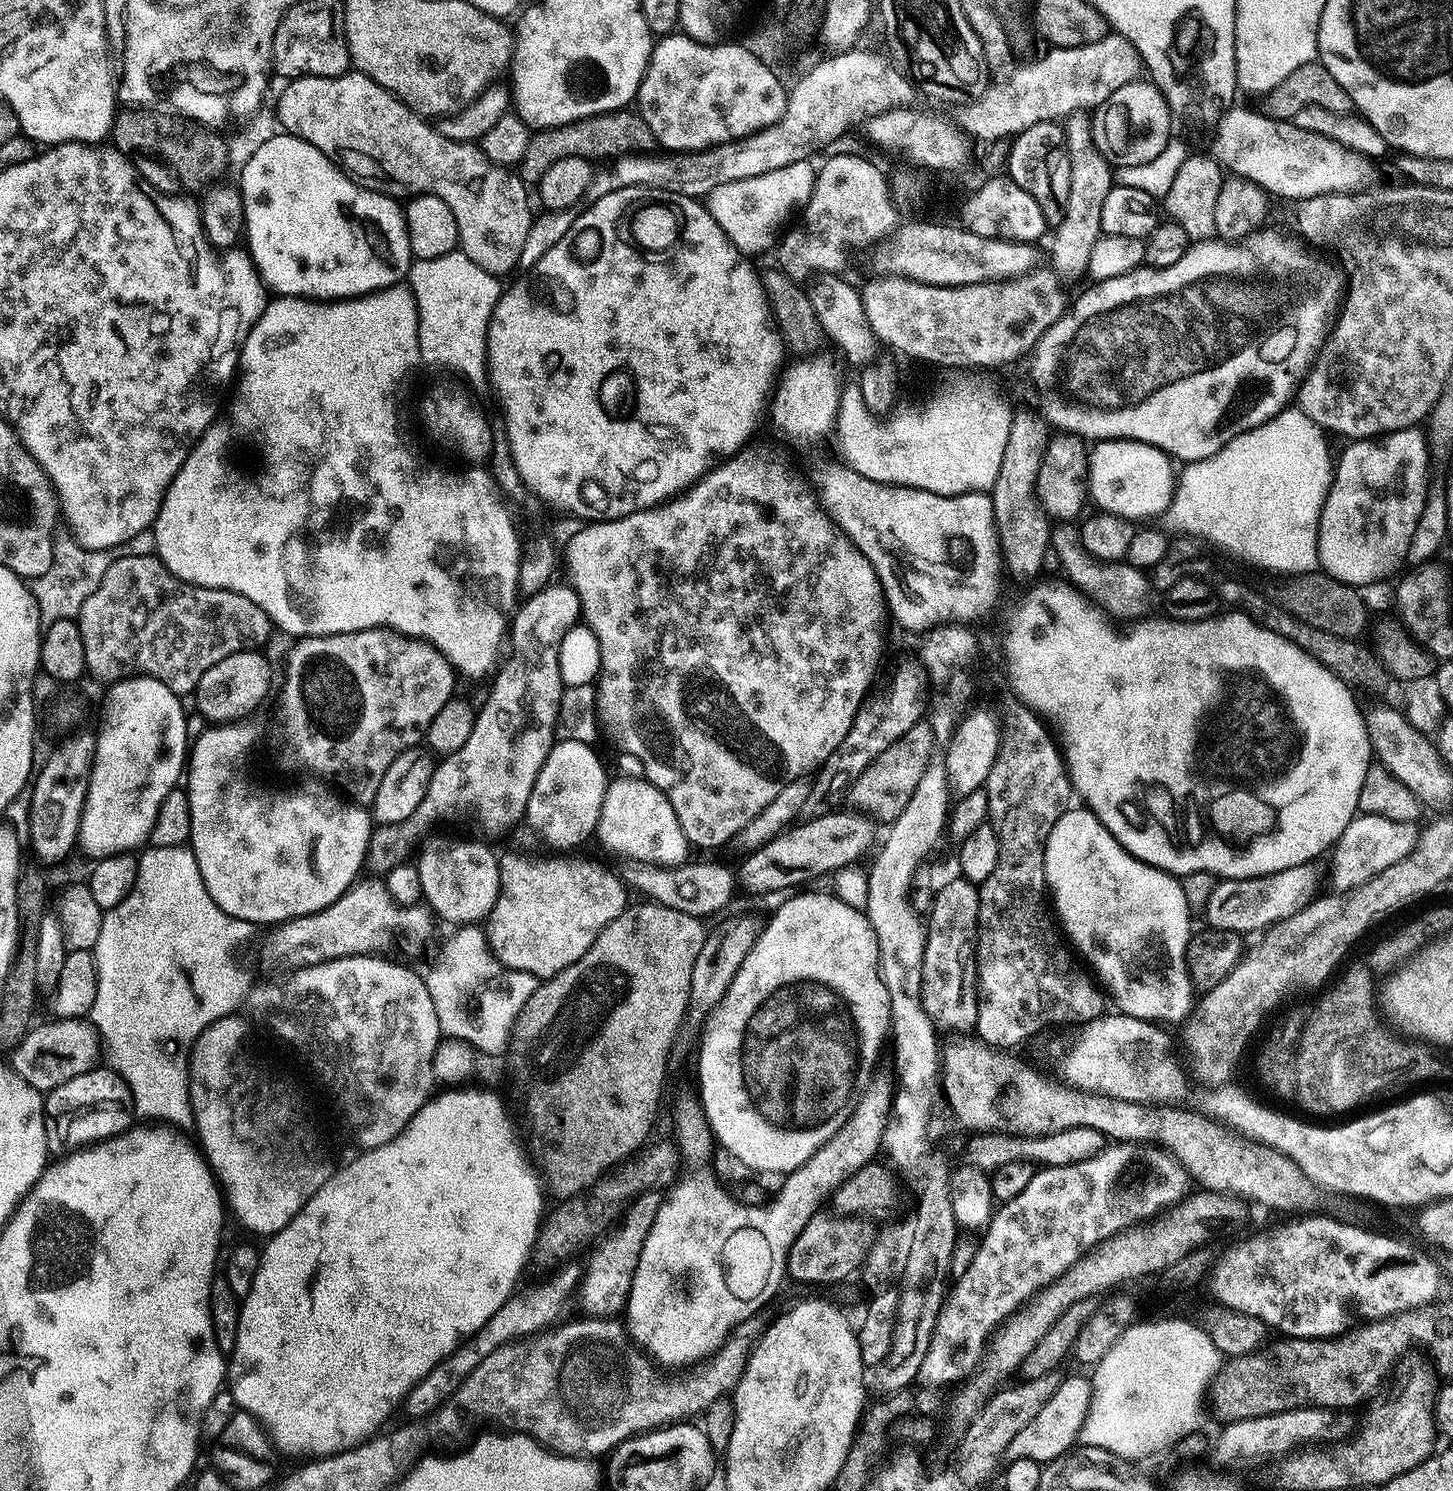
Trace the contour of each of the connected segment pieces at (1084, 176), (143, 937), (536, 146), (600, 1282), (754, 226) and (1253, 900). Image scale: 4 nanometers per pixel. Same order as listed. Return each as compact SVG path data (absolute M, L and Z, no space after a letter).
M1073 114L1063 121L1064 141L1068 147L1070 158L1070 198L1066 198L1066 214L1060 224L1055 225L1056 241L1052 244L1052 265L1051 271L1061 281L1085 279L1088 263L1090 262L1090 250L1094 242L1101 239L1102 233L1102 202L1106 202L1106 194L1114 187L1114 168L1107 157L1100 152L1095 144L1092 133L1093 117L1088 114Z
M162 846L154 848L145 847L139 853L136 861L138 874L130 894L117 908L109 908L104 912L102 934L98 934L98 942L94 949L97 970L97 997L94 998L90 1011L90 1020L96 1025L103 1043L106 1045L106 1056L109 1056L111 1067L130 1086L132 1103L135 1111L144 1116L150 1116L154 1122L176 1122L172 1120L192 1120L192 1103L188 1093L188 1058L192 1054L192 1044L206 1030L208 1024L221 1020L223 1016L231 1016L241 1011L242 1005L247 1001L249 993L253 991L252 976L244 968L236 965L232 957L232 944L240 944L243 940L251 938L258 932L257 925L234 918L226 914L210 898L206 886L202 882L202 874L198 870L198 862L194 858L191 847L188 846Z
M621 110L619 112L603 112L597 116L587 116L557 128L542 128L533 131L528 138L525 153L518 165L518 175L528 186L540 183L542 174L554 166L554 162L562 162L562 158L582 158L593 162L608 162L618 156L631 154L648 154L657 147L650 126L641 118L639 111Z
M653 1190L651 1192L643 1192L641 1196L639 1196L636 1200L632 1201L631 1204L628 1205L623 1216L620 1217L618 1223L591 1249L592 1257L588 1260L588 1265L584 1268L584 1276L582 1272L582 1279L578 1284L578 1293L580 1292L580 1304L585 1308L587 1315L592 1318L616 1318L621 1315L625 1311L628 1295L630 1294L630 1286L632 1285L632 1279L634 1278L634 1270L638 1270L638 1258L642 1258L642 1246L646 1242L646 1238L650 1234L650 1226L654 1226L654 1218L658 1218L658 1206L662 1203L662 1196L659 1191Z
M811 159L802 162L790 162L790 166L782 166L778 170L770 170L766 174L758 174L754 178L738 178L730 182L722 182L722 186L714 186L706 197L709 214L722 226L722 230L734 242L739 252L749 258L756 258L759 252L767 248L775 249L784 223L792 211L803 209L814 190L817 169L812 168Z
M1315 863L1290 866L1290 870L1278 870L1274 874L1255 876L1245 880L1221 879L1215 885L1208 900L1207 923L1220 932L1258 932L1298 914L1311 900L1315 900L1320 888L1320 876Z

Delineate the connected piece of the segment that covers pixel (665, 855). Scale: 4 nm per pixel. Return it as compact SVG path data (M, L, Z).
M620 776L609 779L608 789L600 807L600 821L596 824L595 835L616 856L625 856L625 861L638 864L658 864L661 868L674 868L689 859L690 845L682 826L678 823L678 814L662 790L654 787L647 778L635 780L632 776Z

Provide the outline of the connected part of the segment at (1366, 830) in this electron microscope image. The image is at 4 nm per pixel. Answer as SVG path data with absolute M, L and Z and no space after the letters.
M1357 815L1346 826L1334 845L1336 852L1336 866L1332 872L1331 887L1336 890L1353 888L1356 884L1374 878L1386 866L1394 866L1400 859L1405 859L1415 850L1418 841L1418 828L1416 824L1394 822L1390 818L1381 816Z

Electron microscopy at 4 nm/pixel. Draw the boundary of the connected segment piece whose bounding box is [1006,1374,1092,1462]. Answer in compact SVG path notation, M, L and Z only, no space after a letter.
M1065 1375L1058 1390L1054 1390L1054 1398L1050 1398L1050 1402L1046 1402L1046 1406L1042 1406L1042 1410L1038 1410L1035 1418L1014 1437L1014 1442L1010 1442L1006 1453L1007 1459L1030 1458L1047 1462L1063 1456L1077 1443L1091 1397L1092 1382L1087 1375Z

